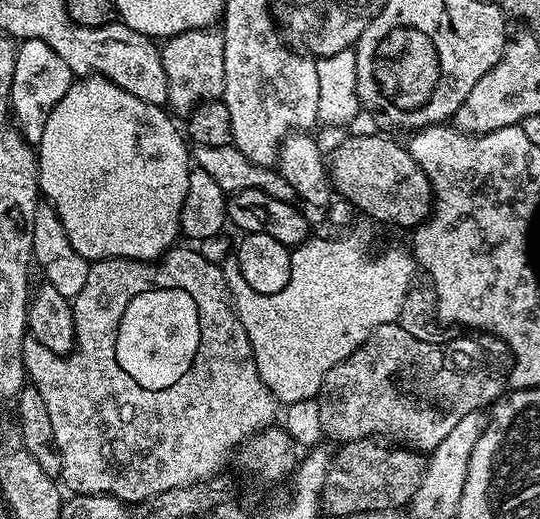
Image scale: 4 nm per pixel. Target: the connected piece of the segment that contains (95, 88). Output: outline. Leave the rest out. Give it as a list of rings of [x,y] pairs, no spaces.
[[[91,75],[79,77],[68,87],[64,99],[52,107],[48,115],[48,123],[44,123],[44,135],[36,143],[38,154],[38,187],[41,196],[56,211],[64,231],[68,235],[68,243],[76,249],[84,260],[91,263],[107,261],[113,257],[126,257],[129,261],[156,261],[162,254],[168,252],[180,237],[180,215],[184,207],[184,195],[188,195],[188,175],[192,168],[192,153],[183,130],[174,121],[175,118],[161,105],[144,103],[144,99],[136,99],[136,95],[128,95],[124,87],[116,87],[107,77]]]

